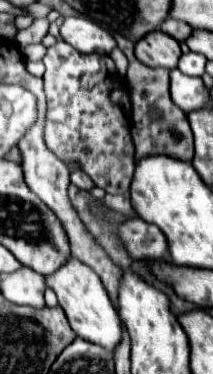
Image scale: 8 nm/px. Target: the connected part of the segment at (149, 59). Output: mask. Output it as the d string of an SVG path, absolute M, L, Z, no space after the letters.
M151 31L135 45L135 57L147 67L175 69L181 57L181 49L171 35L163 31Z

